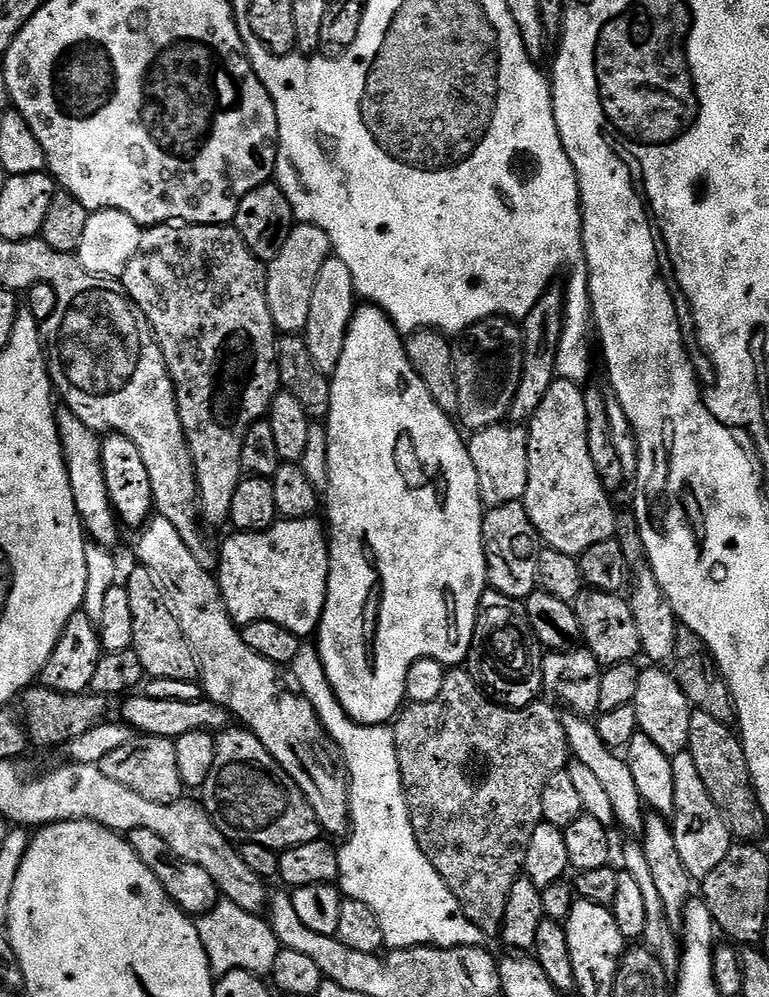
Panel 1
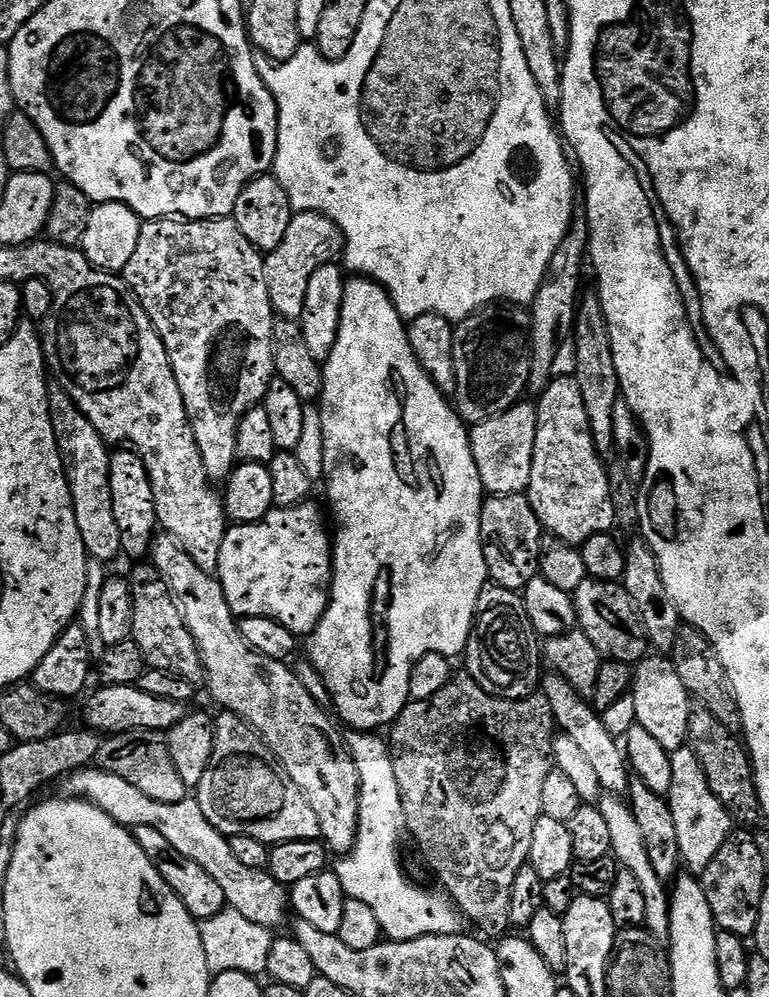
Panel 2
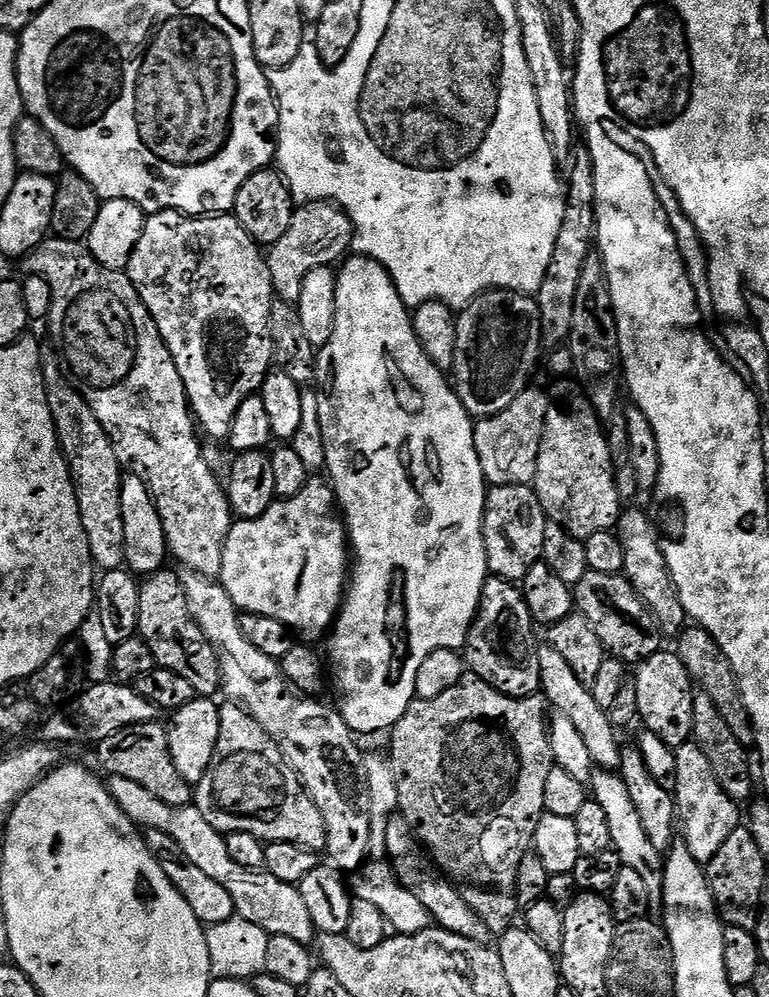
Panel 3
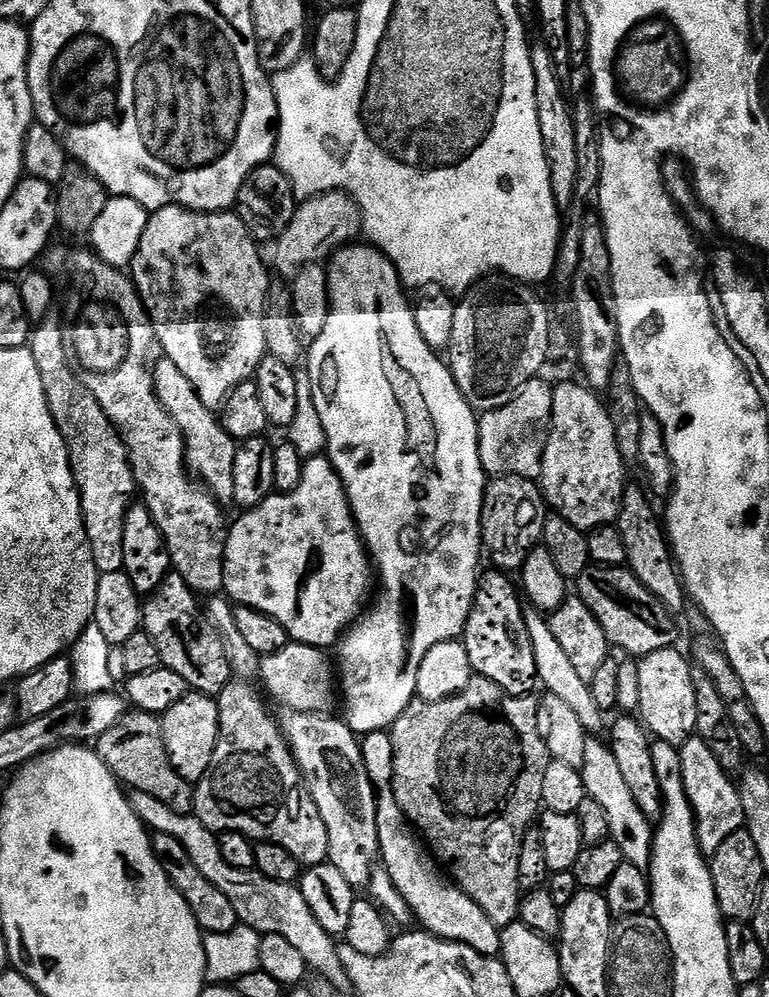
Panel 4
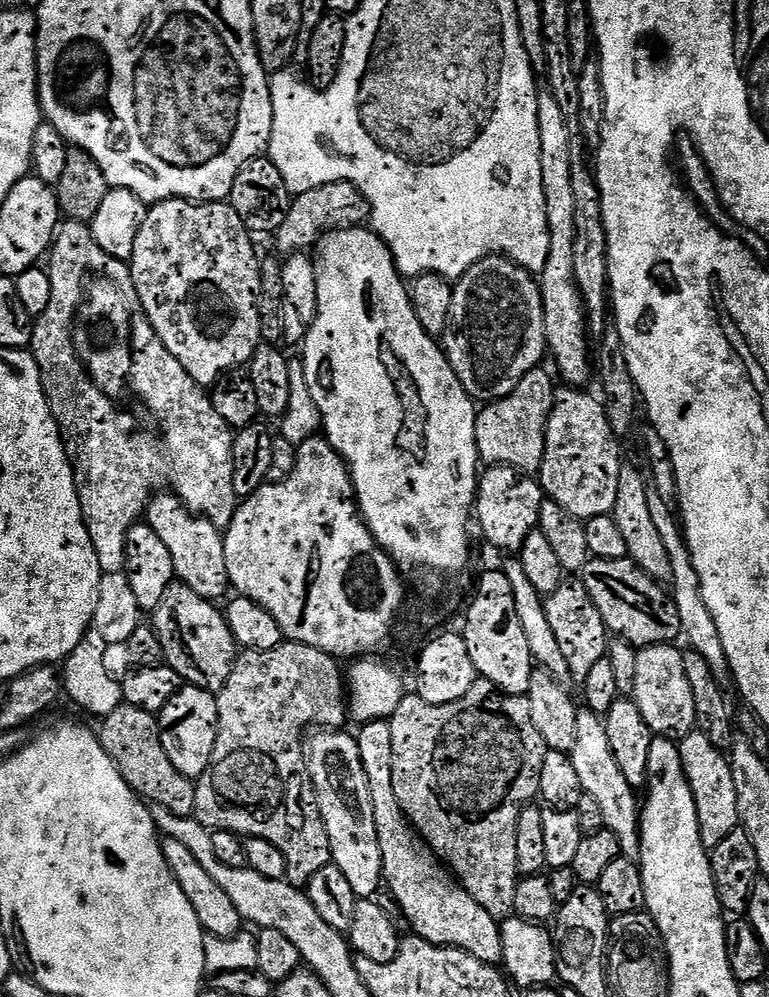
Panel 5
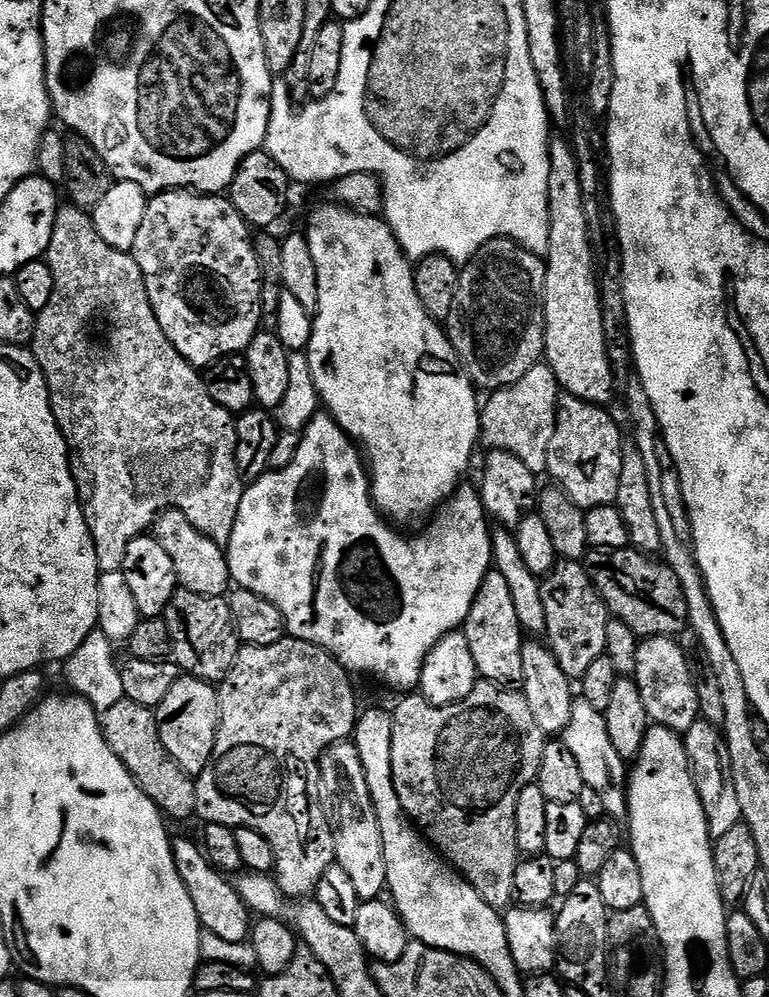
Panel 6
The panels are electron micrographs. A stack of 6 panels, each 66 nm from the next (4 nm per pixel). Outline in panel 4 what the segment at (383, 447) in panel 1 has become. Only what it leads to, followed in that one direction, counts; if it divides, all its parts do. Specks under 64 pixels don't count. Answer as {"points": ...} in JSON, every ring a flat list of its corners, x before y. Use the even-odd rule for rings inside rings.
{"points":[[353,242,345,244,336,249,327,261,328,269,328,301,330,302,330,310,326,318,326,326,322,330,322,334,318,334,311,341,310,347,306,352,306,370,310,374,310,382,314,390,314,406,318,406,318,414,322,417,322,430,326,430,326,438,328,446,326,455,332,461,334,470,340,475,340,481,344,484,344,493,348,496,348,504,352,507,352,519,356,521,357,528,360,529,361,537,364,541,364,547,367,548,369,557,374,565,375,571,378,573,378,591,375,593,376,605,372,609,365,611,360,619,340,637,338,651,340,651,340,664,338,660,338,684,342,689,342,704,344,700,344,712,346,723,351,732,357,734,367,734,369,732,383,732,391,729,392,723,406,710,406,706,410,706,410,702,417,699,416,687,418,686,418,666,422,666,422,658,426,658,426,654,430,654,430,649,438,646,438,642,446,642,447,640,460,640,464,634,464,627,468,621,468,615,472,609,472,603,476,597,476,581,481,575,482,567,480,568,480,552,482,553,482,541,480,538,480,523,482,522,482,506,484,505,484,490,486,487,486,473,480,455,478,454,478,416,472,411,472,407,466,402,466,398,462,394,462,390,458,390,458,382,452,376,452,369,442,359,441,353,437,349,431,348,426,342,426,338,422,338,422,333,418,330,418,322,414,322,414,314,412,313,413,305,408,304,406,289,400,282,400,275,397,274,395,266,391,264,384,253,379,248,367,242]]}

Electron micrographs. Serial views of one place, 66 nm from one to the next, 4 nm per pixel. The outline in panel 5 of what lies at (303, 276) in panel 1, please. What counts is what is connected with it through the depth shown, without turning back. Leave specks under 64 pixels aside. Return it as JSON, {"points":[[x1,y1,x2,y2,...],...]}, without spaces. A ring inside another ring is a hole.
{"points":[[330,182,314,190,299,193,286,214,286,222,274,234,274,240,284,254,315,249,320,237,335,228,359,228,369,223,372,211,357,184,350,182]]}

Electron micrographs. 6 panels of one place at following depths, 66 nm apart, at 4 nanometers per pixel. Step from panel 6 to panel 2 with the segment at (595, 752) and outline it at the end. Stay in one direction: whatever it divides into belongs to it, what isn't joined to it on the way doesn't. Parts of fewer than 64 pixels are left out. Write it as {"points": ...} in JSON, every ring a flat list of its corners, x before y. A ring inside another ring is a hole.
{"points":[[605,794,600,797,598,806,602,810,602,819,608,824,607,832,610,834,612,856,615,857,619,867,630,870,630,874,634,874,634,878,638,878,638,883,642,886,642,894,646,902,646,918,643,927,654,933,657,940,667,941,670,930,670,892,666,887,666,881,658,878,658,874,654,874,654,866,646,855,646,842,642,842,642,829,638,827,631,808,621,797]]}

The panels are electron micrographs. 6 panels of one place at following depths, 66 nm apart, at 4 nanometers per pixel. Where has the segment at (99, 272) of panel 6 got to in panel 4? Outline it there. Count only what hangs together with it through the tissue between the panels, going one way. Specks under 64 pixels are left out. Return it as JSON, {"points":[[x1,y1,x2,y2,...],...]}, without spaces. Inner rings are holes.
{"points":[[55,318,39,321,33,327,30,347,34,362,38,362,38,374,42,374,50,414,68,447,68,461,80,490,82,518,96,568,100,573,121,571,124,519,133,503,132,495,138,492,138,476,132,471,128,450,102,406,98,406,98,398,86,390,79,375,70,367,61,321],[160,358,157,364,155,361,152,368,152,385,156,387,156,396,162,406,168,411,170,418,174,418,178,430,184,435,184,458,187,467,199,477,203,487,207,488,221,505,231,505,234,501,234,458,237,441,233,440,230,434,226,434,217,413,206,407,202,398,198,398,186,374,182,374,182,370,174,366,174,362,167,358]]}

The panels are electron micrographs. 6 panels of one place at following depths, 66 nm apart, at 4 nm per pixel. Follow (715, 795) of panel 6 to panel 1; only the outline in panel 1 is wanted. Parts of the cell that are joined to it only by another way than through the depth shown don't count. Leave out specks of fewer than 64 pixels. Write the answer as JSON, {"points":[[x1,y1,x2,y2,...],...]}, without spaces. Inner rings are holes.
{"points":[[686,750,672,757,674,770,674,806,670,823,674,830,674,843,678,845,678,855,682,858,686,870,693,881,702,882,722,858,731,850,734,843,732,831,724,820,723,812,714,806,714,798,710,798,710,790,706,790,702,778,698,775,698,766,694,758]]}

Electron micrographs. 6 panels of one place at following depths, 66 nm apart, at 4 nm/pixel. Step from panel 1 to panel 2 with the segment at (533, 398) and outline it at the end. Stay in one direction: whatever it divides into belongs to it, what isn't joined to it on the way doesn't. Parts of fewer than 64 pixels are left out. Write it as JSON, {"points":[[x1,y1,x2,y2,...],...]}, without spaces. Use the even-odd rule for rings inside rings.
{"points":[[580,214,573,219,566,238,554,250,554,258,550,258,550,266,542,278,542,286,538,286,538,294,534,294,530,305,532,318,532,357,530,358,530,378,527,391,539,394,546,390,548,381,554,376,554,358,558,358,558,350,573,339,576,331,576,311,580,309,582,287,580,279,586,272,586,261,589,259,587,215]]}

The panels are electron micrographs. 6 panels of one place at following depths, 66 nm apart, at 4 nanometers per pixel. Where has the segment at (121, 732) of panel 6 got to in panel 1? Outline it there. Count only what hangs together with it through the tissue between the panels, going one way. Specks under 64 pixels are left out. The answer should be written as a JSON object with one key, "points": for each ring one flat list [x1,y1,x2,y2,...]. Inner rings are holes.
{"points":[[143,734,133,735,130,742,124,746,118,746,118,750,106,754,98,765,102,774,121,786,127,786,134,790,134,794,142,794,149,802,178,802,185,799,186,789,182,782,182,774,178,774,178,754,176,753,176,741,146,736]]}

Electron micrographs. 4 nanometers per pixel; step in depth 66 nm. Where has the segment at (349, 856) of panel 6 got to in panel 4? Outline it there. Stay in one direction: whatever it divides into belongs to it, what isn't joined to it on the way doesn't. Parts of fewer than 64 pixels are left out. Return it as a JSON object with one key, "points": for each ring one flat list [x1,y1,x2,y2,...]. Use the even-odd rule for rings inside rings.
{"points":[[285,711,285,716,279,717,278,723,288,739,288,747,292,749,292,756,296,765,304,775,304,782,308,792,314,798,314,806,318,806,318,814,322,814,322,822,326,822,328,835,328,859,350,882,350,886,357,890,367,889,372,880,373,872,377,871,380,859,378,846,378,818,376,817,376,794,370,782,370,774,366,774,366,766,362,762,362,750,357,733,349,730,343,719,335,720,335,715,323,712]]}

